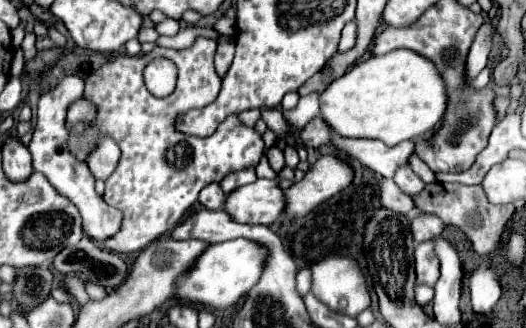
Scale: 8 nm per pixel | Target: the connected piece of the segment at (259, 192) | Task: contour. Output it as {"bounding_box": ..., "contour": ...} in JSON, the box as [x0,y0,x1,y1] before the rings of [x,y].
{"bounding_box":[226,179,286,225],"contour":[[[256,179],[252,185],[244,185],[236,189],[236,193],[226,197],[228,215],[238,223],[260,223],[260,225],[272,225],[274,221],[282,219],[286,215],[286,195],[280,189],[276,179]]]}

